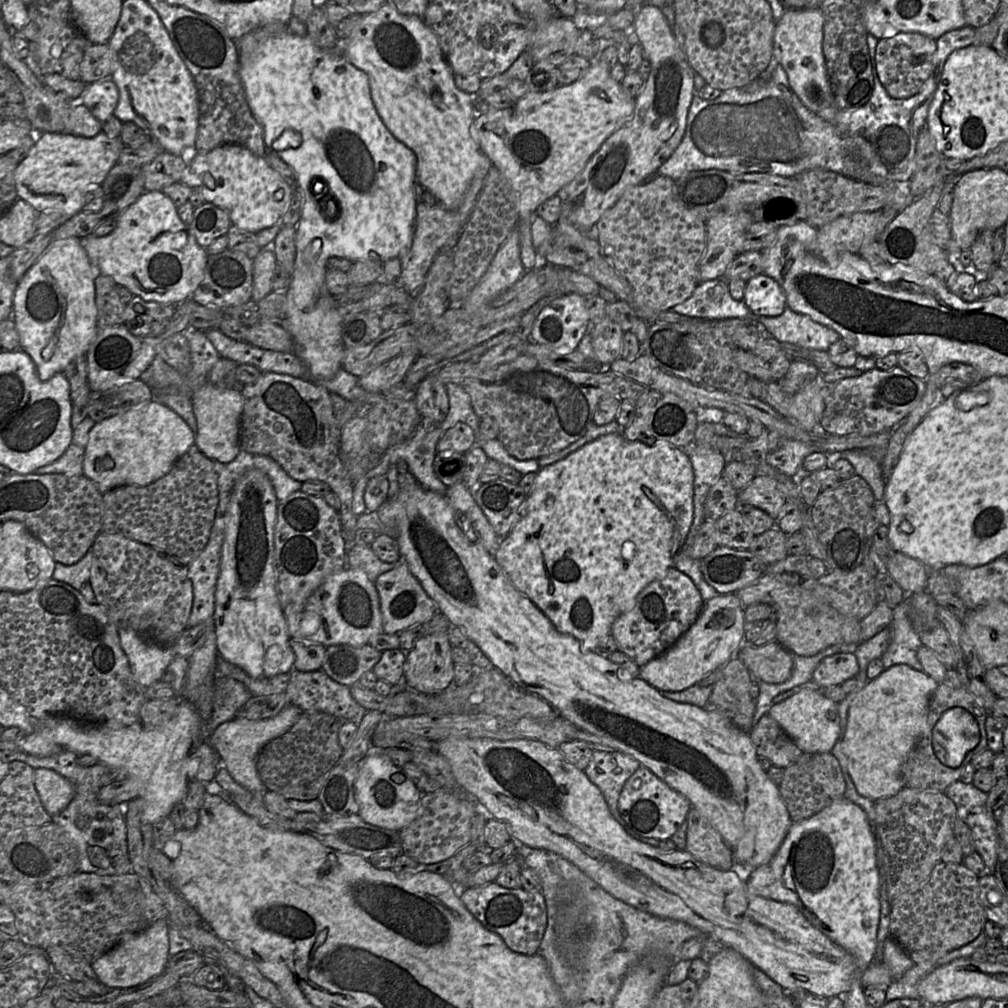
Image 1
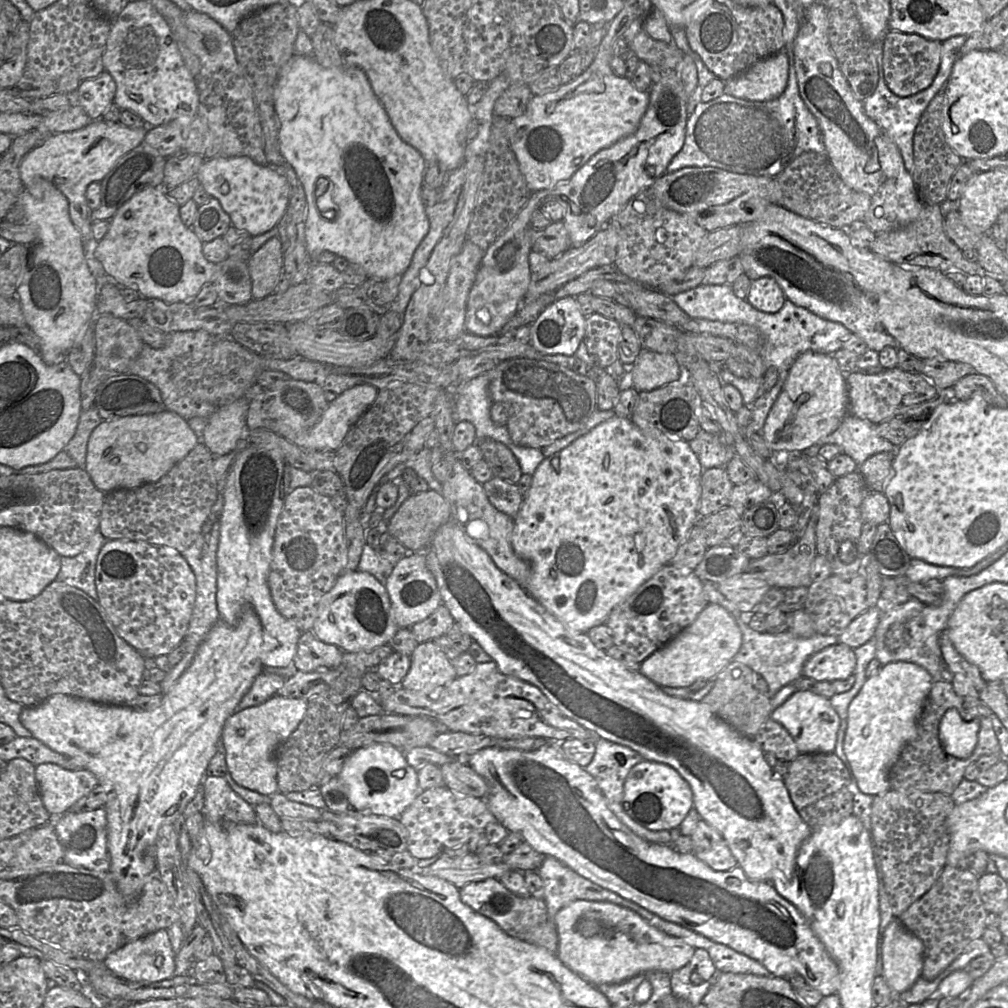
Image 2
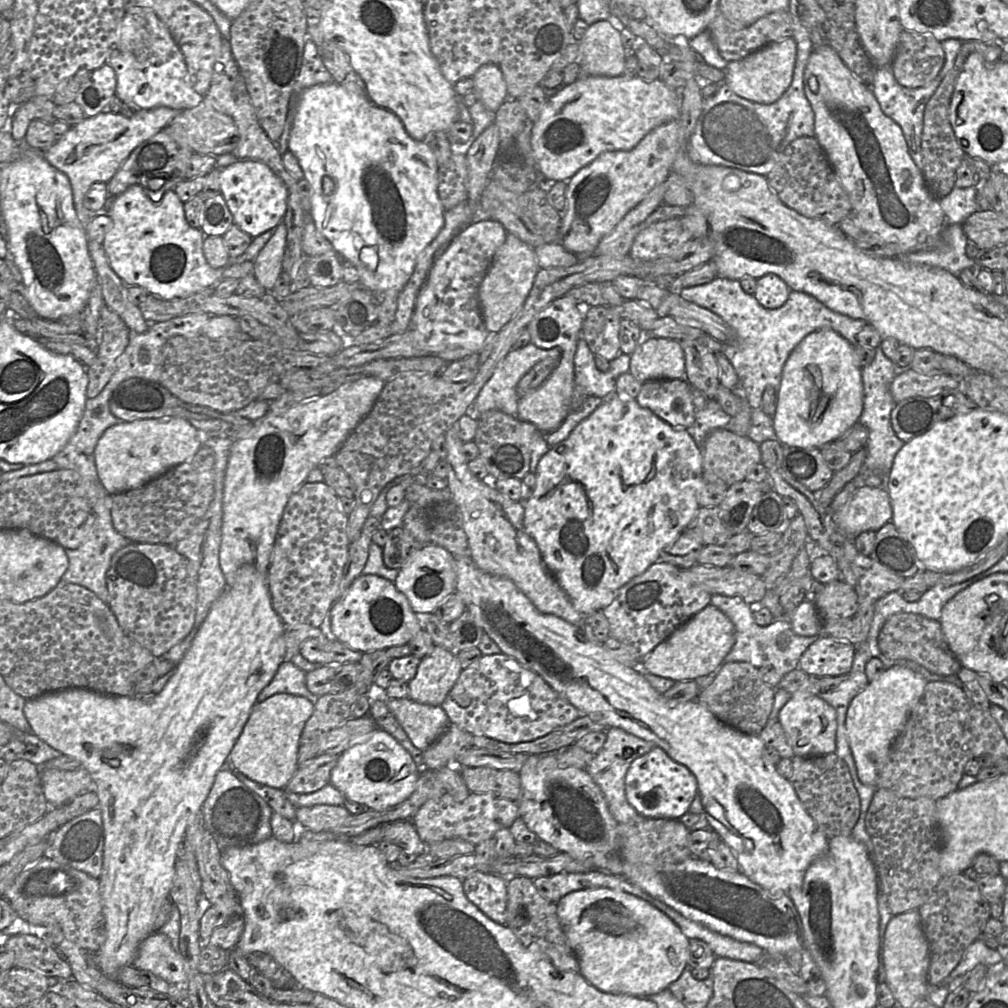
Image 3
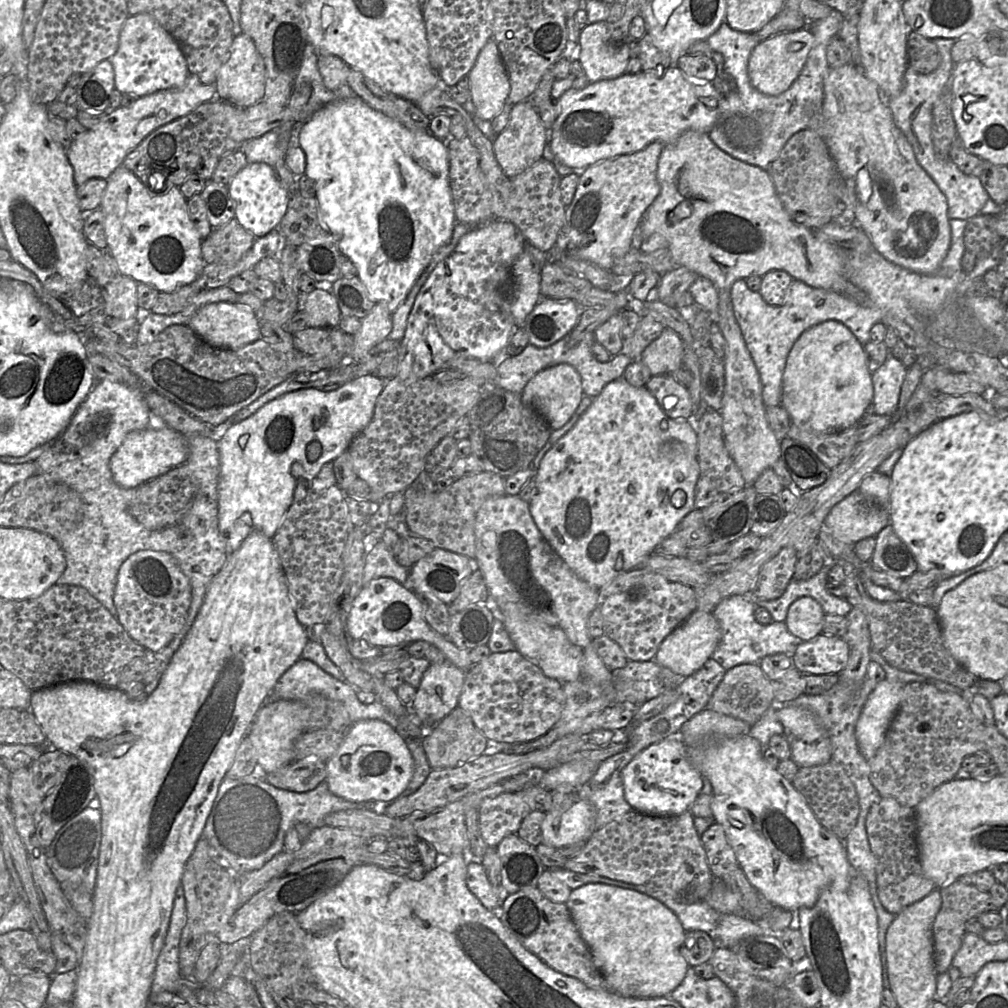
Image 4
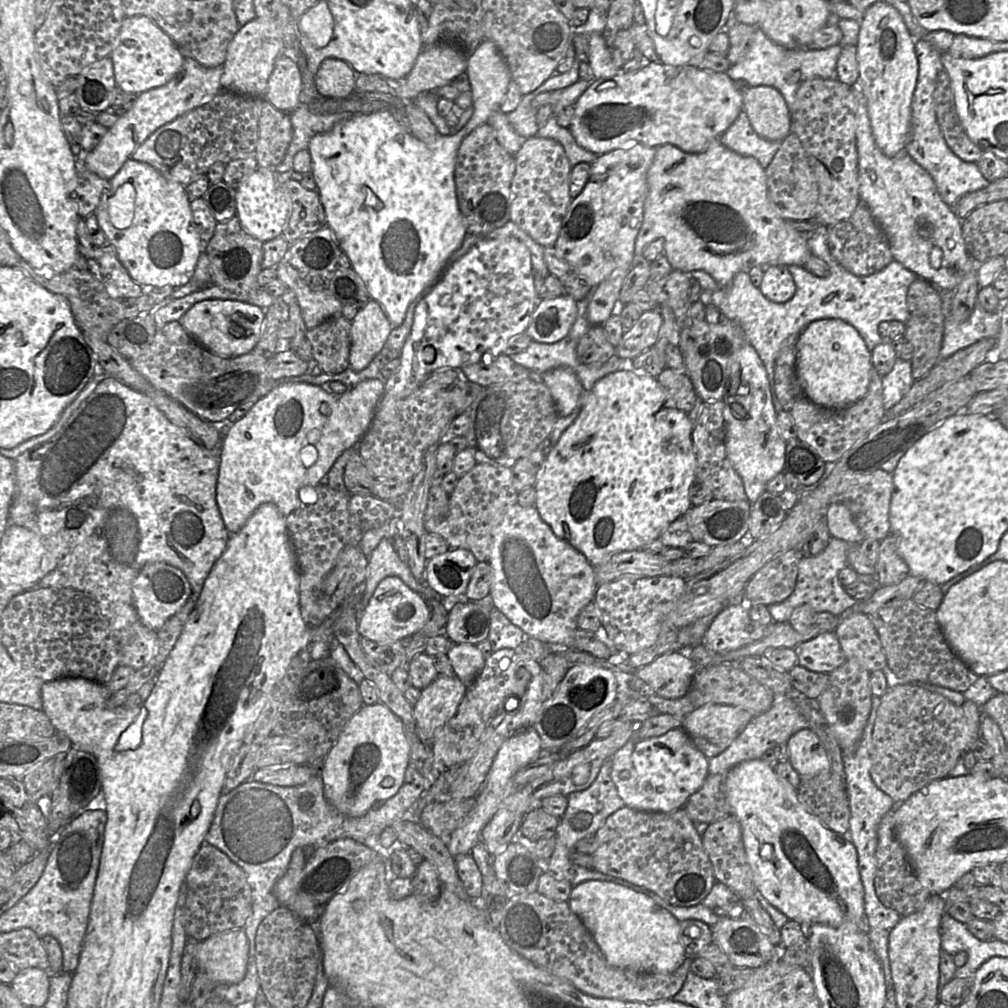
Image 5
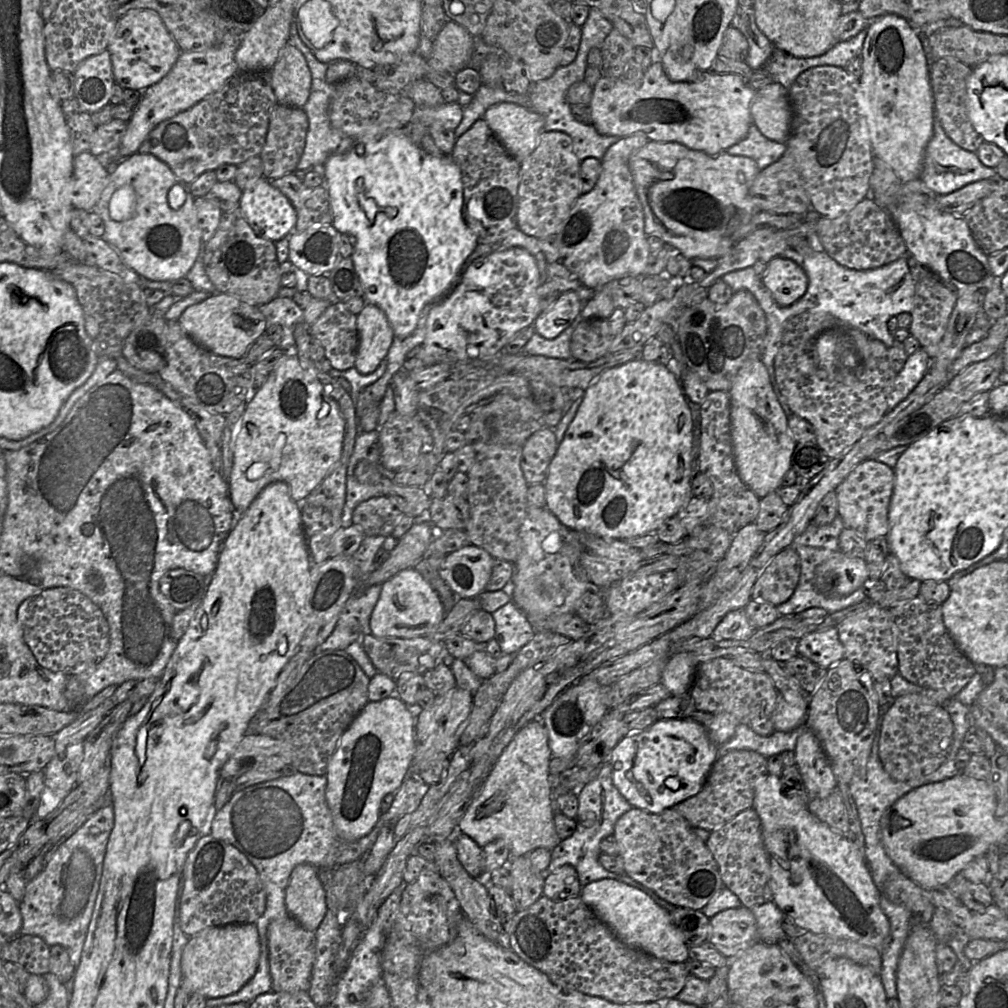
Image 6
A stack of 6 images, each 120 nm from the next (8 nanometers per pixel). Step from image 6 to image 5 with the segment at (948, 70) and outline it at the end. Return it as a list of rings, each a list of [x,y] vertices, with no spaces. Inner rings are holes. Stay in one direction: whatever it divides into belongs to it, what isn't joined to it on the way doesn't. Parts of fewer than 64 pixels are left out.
[[[944,67],[937,76],[934,104],[940,129],[949,148],[962,160],[977,163],[983,152],[969,138],[961,123],[951,80]]]

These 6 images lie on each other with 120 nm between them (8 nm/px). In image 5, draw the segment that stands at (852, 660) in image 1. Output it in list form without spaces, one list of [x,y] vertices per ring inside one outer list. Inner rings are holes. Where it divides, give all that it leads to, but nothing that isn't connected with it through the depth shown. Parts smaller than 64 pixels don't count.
[[[827,631],[798,644],[797,664],[813,672],[830,674],[847,659],[834,631]]]

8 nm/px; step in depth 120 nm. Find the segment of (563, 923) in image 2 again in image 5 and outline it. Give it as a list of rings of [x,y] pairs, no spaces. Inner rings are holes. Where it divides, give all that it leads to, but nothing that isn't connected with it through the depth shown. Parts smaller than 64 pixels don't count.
[[[588,880],[572,888],[568,904],[612,966],[637,972],[670,974],[687,958],[679,921],[643,893],[608,881]]]

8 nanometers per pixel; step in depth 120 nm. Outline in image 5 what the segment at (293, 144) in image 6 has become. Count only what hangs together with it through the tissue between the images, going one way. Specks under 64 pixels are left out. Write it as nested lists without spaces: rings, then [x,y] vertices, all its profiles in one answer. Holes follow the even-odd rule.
[[[263,100],[258,132],[254,153],[258,168],[277,171],[293,136],[290,113],[280,111],[268,101]]]

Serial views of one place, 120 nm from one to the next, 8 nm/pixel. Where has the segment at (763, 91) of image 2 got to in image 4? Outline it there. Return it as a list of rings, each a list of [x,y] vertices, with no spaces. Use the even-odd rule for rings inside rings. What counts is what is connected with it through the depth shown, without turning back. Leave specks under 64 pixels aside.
[[[808,27],[778,33],[761,41],[751,52],[748,75],[752,86],[759,92],[777,96],[788,90],[802,71],[815,37]]]

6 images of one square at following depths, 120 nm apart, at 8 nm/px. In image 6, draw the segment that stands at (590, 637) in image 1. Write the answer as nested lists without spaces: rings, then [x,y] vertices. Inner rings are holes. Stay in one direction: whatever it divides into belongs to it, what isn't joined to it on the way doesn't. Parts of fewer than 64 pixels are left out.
[[[640,358],[604,371],[587,389],[544,482],[546,508],[565,527],[608,539],[655,533],[691,496],[692,413],[672,369]]]

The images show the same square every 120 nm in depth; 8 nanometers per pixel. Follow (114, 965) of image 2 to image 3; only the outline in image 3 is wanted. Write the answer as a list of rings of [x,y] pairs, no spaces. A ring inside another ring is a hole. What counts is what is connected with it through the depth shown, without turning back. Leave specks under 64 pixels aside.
[[[153,932],[145,938],[132,966],[172,984],[186,982],[186,964],[180,952],[176,952],[170,939],[162,932]]]

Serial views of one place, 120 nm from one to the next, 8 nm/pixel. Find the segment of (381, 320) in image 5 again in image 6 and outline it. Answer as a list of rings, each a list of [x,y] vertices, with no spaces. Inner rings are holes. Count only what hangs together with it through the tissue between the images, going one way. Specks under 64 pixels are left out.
[[[366,303],[357,315],[357,331],[358,348],[354,367],[361,374],[370,374],[386,358],[394,332],[384,312],[370,303]]]

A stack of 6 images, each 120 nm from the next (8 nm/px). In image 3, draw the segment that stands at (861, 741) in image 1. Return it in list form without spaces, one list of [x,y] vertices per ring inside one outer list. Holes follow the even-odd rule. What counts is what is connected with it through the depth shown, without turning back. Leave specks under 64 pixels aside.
[[[895,665],[885,669],[851,701],[846,715],[846,731],[859,780],[876,787],[876,781],[891,745],[904,729],[928,681],[911,669]]]

